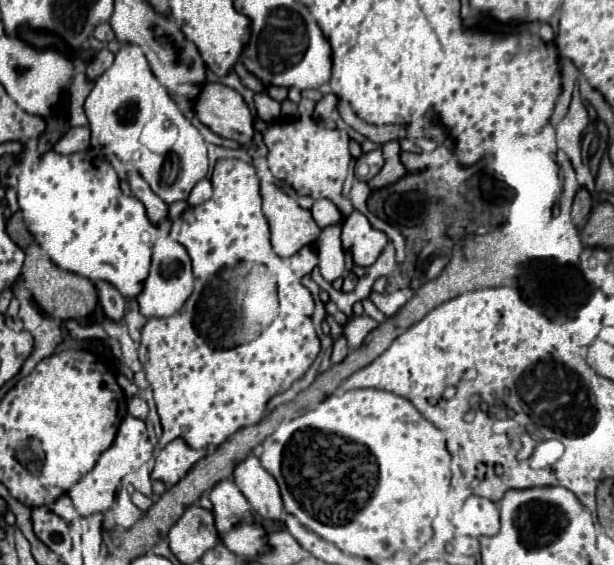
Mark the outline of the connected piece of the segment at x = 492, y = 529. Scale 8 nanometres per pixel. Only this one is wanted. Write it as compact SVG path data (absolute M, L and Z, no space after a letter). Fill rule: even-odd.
M469 497L455 517L455 529L459 535L469 537L495 535L499 531L497 505L483 497Z

